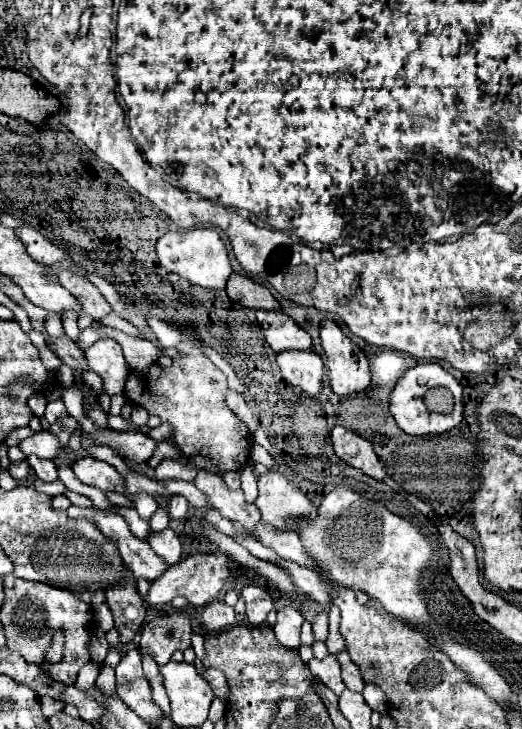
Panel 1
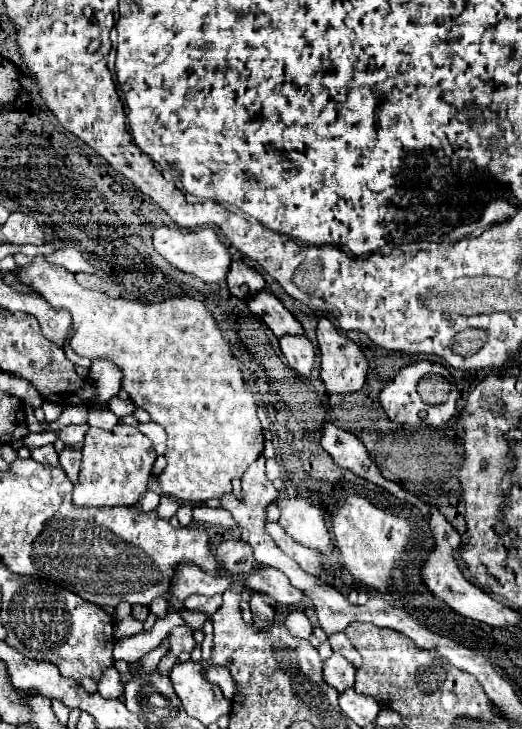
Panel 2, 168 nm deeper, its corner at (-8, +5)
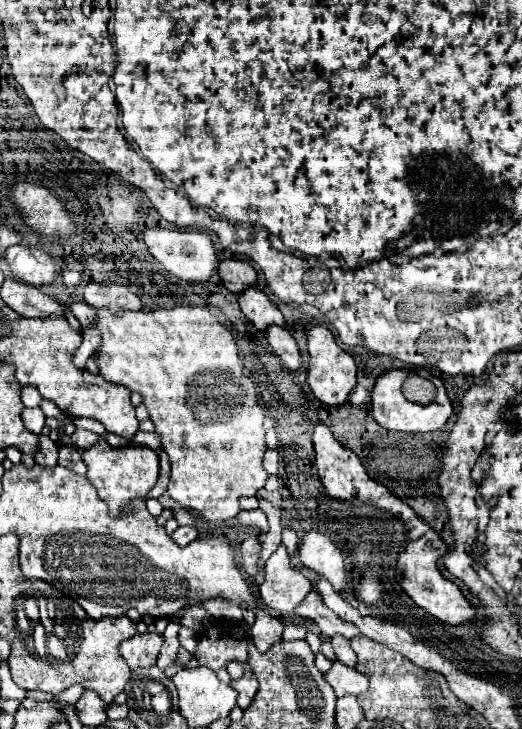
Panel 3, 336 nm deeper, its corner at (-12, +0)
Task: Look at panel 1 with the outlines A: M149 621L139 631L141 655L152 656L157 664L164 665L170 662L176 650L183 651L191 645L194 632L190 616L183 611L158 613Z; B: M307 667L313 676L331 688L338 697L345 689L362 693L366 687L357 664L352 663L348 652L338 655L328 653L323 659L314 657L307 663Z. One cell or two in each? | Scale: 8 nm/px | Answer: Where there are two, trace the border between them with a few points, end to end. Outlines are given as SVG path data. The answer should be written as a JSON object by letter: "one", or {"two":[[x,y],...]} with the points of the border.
{"A":"one","B":{"two":[[336,655],[335,657],[340,666],[341,679],[346,688]]}}

